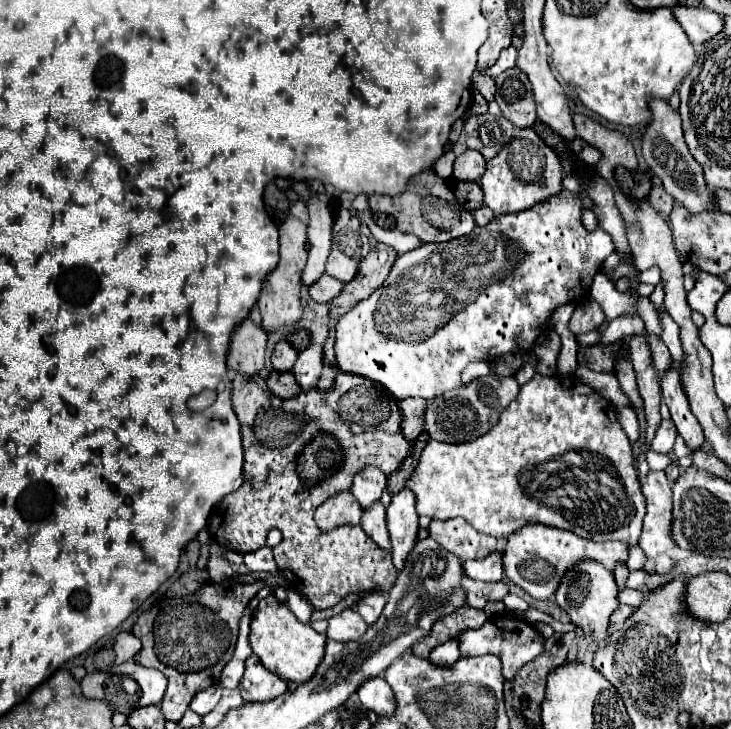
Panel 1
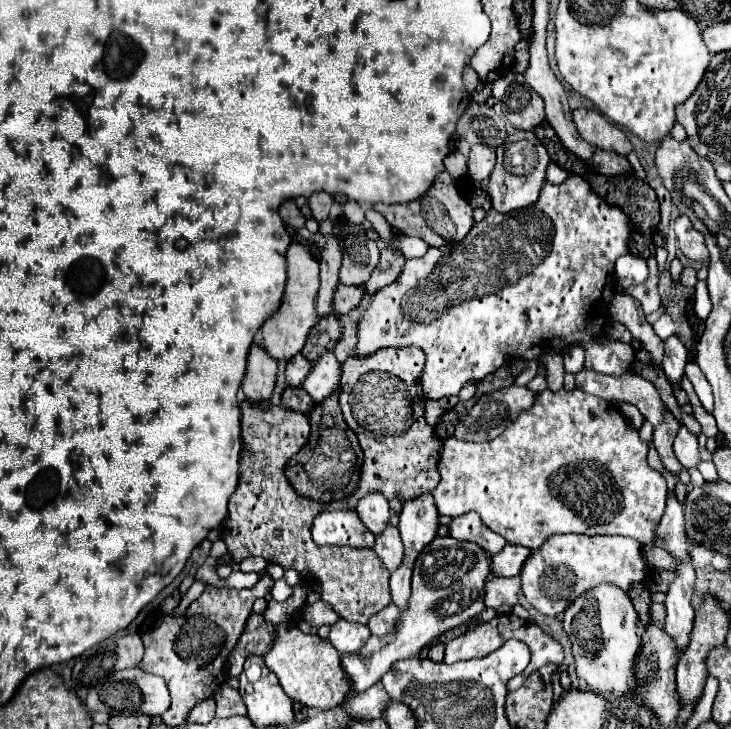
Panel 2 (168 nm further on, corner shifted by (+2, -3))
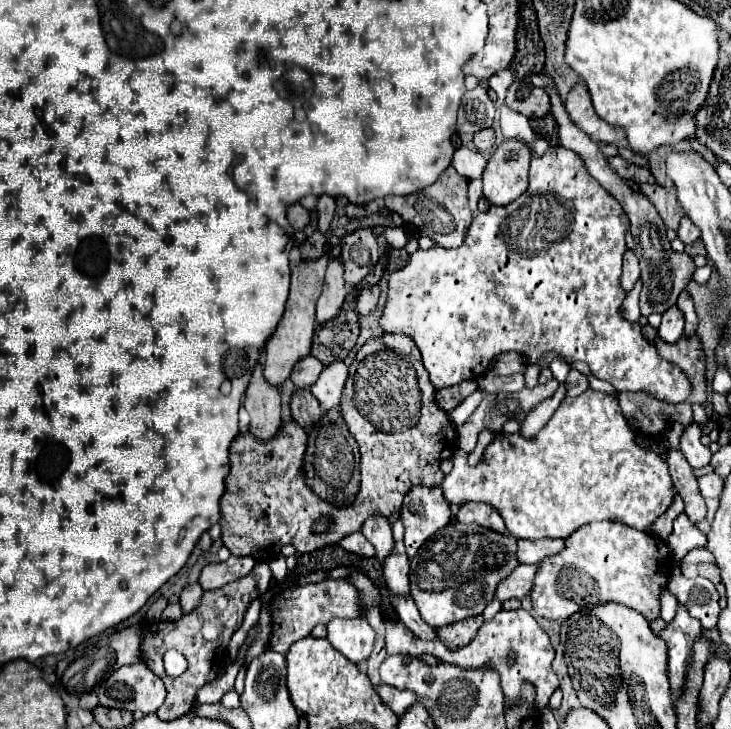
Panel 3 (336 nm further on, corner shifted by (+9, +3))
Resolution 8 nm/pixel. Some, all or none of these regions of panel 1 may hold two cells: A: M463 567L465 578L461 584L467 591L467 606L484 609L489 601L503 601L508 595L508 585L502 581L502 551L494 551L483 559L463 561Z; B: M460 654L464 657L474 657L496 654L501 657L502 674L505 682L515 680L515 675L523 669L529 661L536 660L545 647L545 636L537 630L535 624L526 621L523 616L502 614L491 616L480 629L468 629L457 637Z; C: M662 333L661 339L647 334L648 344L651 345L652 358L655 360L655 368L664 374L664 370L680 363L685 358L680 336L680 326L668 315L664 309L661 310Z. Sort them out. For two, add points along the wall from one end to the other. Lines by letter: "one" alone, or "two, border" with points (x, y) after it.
A: two, border (465, 577), (487, 581), (501, 580)
B: one
C: two, border (661, 339), (669, 351), (674, 364)

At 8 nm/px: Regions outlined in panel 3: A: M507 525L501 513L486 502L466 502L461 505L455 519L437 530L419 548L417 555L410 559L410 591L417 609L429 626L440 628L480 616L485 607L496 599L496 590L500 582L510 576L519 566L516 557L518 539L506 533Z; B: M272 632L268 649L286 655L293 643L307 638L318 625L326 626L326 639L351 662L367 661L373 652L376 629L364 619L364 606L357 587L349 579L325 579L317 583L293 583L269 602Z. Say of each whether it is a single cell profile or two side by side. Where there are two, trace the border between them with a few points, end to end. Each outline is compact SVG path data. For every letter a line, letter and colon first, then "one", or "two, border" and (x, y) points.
A: two, border (453, 519), (468, 524), (484, 525), (496, 532), (505, 532)
B: two, border (363, 617), (334, 617), (326, 627)

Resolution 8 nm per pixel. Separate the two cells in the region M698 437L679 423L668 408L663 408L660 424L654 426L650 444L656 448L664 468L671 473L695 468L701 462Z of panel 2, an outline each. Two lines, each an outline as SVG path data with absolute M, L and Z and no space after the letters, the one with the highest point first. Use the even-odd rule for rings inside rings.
M663 408L663 418L660 424L654 426L650 444L656 448L656 452L660 455L660 460L664 464L664 468L671 473L680 473L683 470L682 465L672 450L674 437L680 428L679 420L677 420L668 408Z
M680 425L676 437L672 443L674 457L680 462L683 469L695 468L698 462L701 462L698 449L698 437Z

